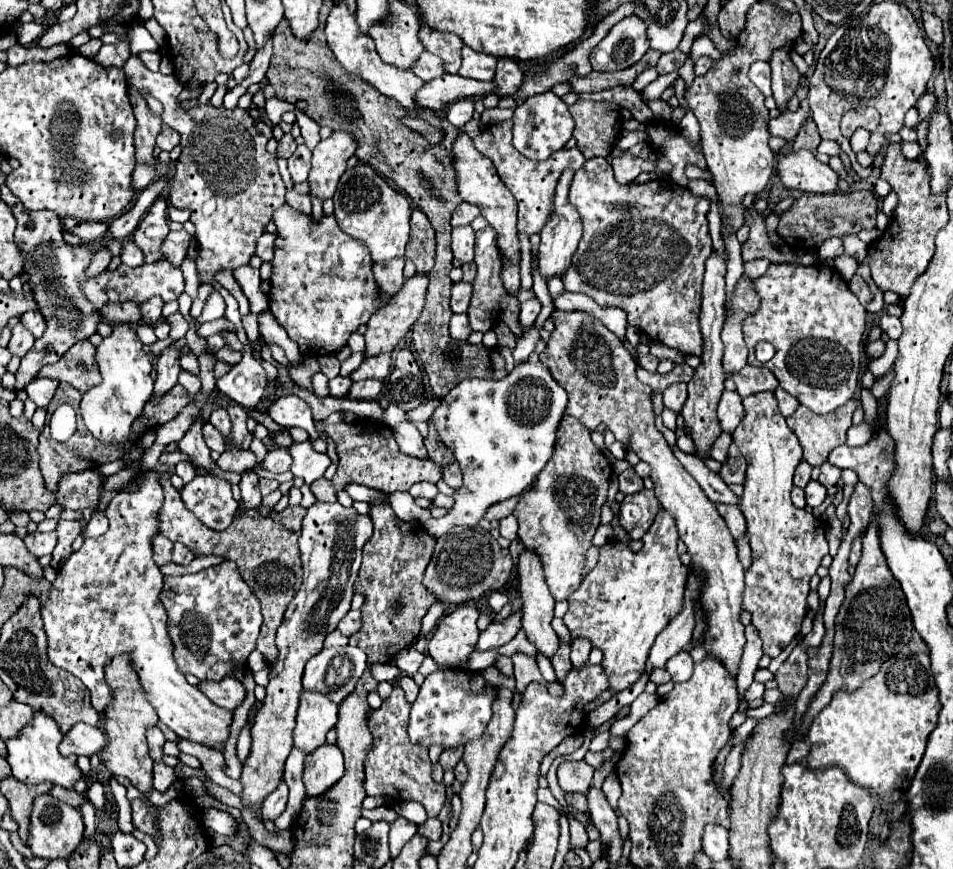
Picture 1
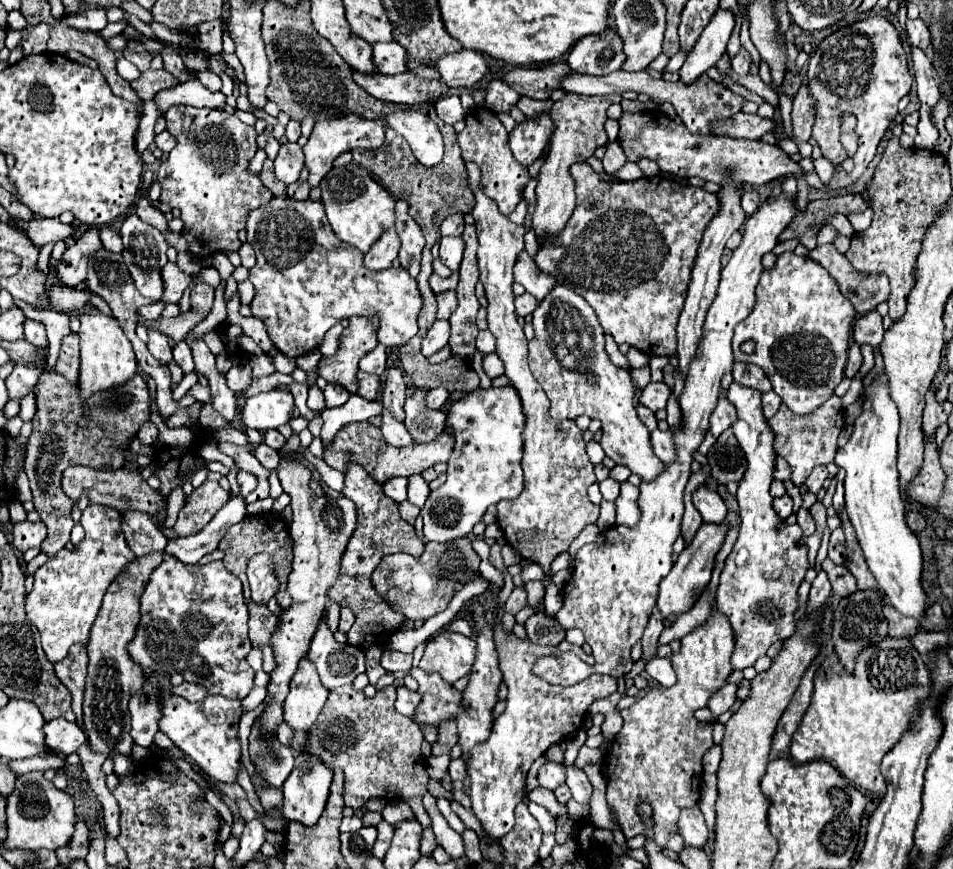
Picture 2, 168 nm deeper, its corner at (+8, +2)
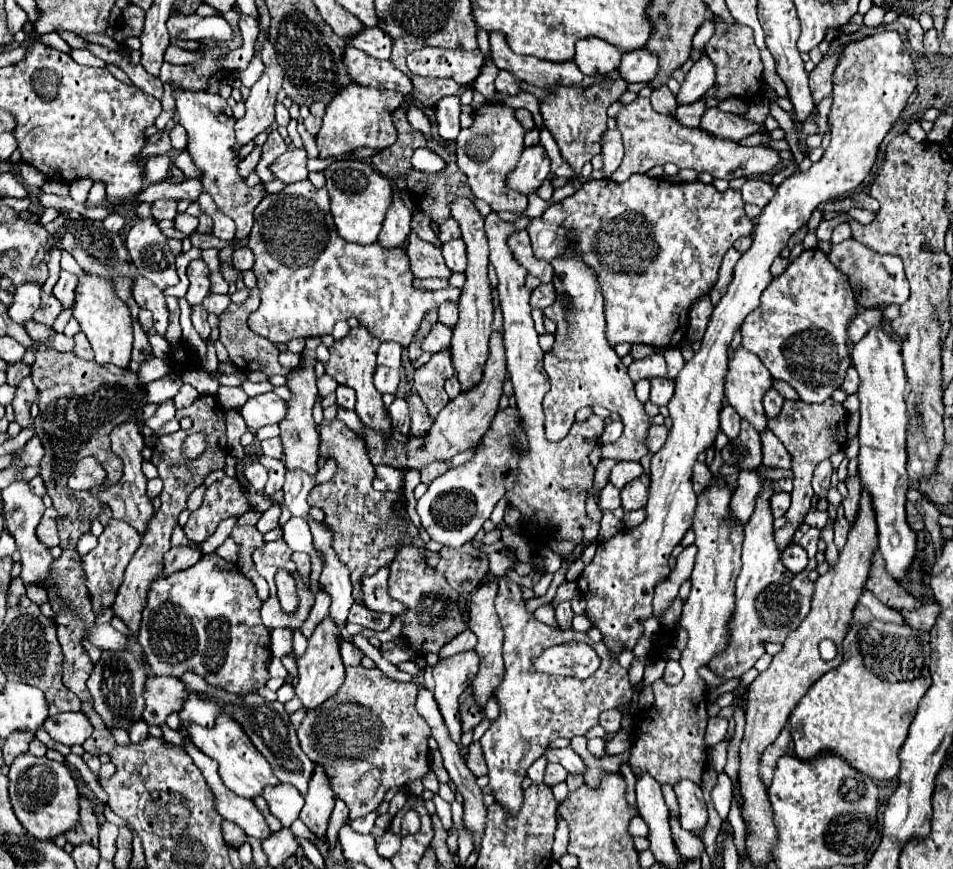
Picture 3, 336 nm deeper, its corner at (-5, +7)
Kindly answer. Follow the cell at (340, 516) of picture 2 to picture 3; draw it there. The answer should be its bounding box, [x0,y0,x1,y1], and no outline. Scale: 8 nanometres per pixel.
[279,349,319,473]

